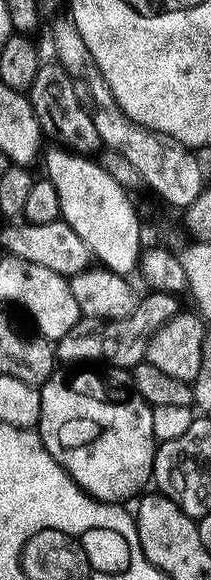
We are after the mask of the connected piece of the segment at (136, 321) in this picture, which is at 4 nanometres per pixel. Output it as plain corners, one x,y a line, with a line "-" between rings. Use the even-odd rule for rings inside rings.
150,291
149,296
142,295
138,299
135,310
127,314
127,318
118,320
78,320
63,338
55,342
55,356
58,361
66,360
66,365
81,366
84,360
102,360
105,364
114,364
117,368
132,370
145,360
145,351
149,339
179,311
178,297
171,292

